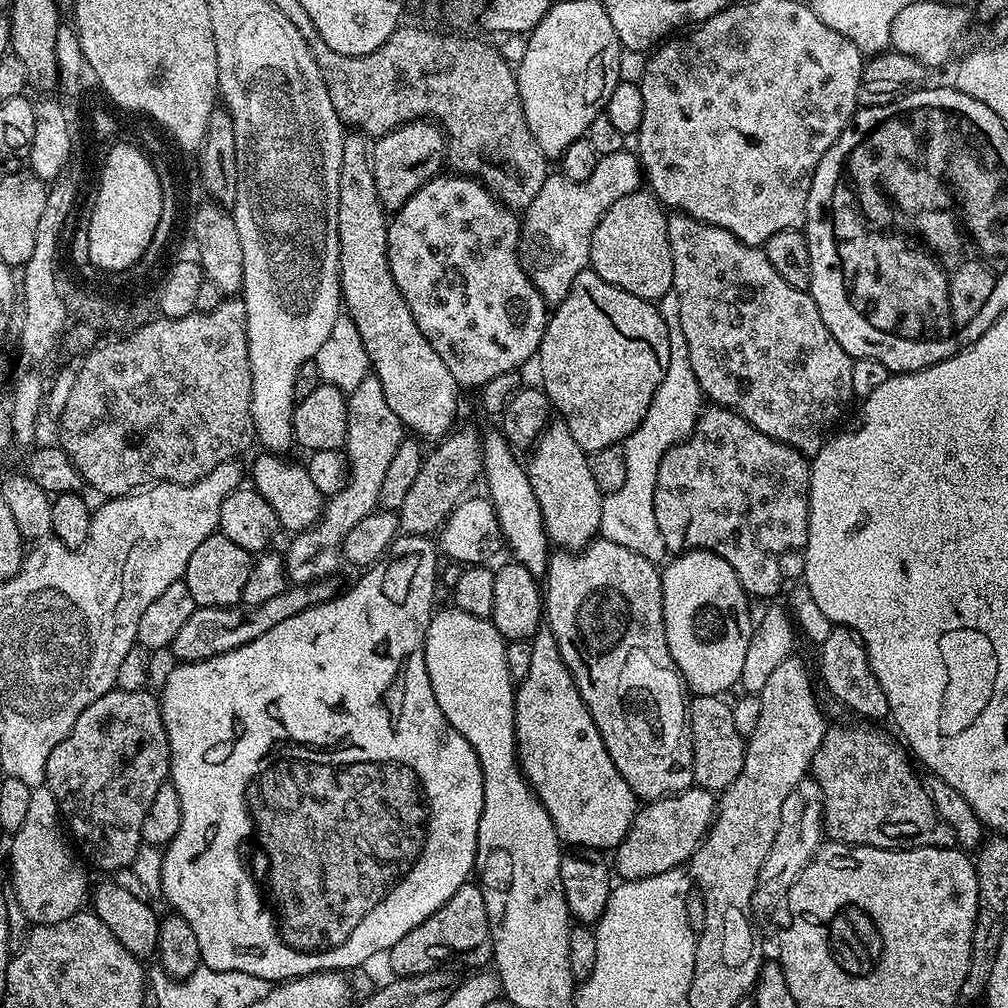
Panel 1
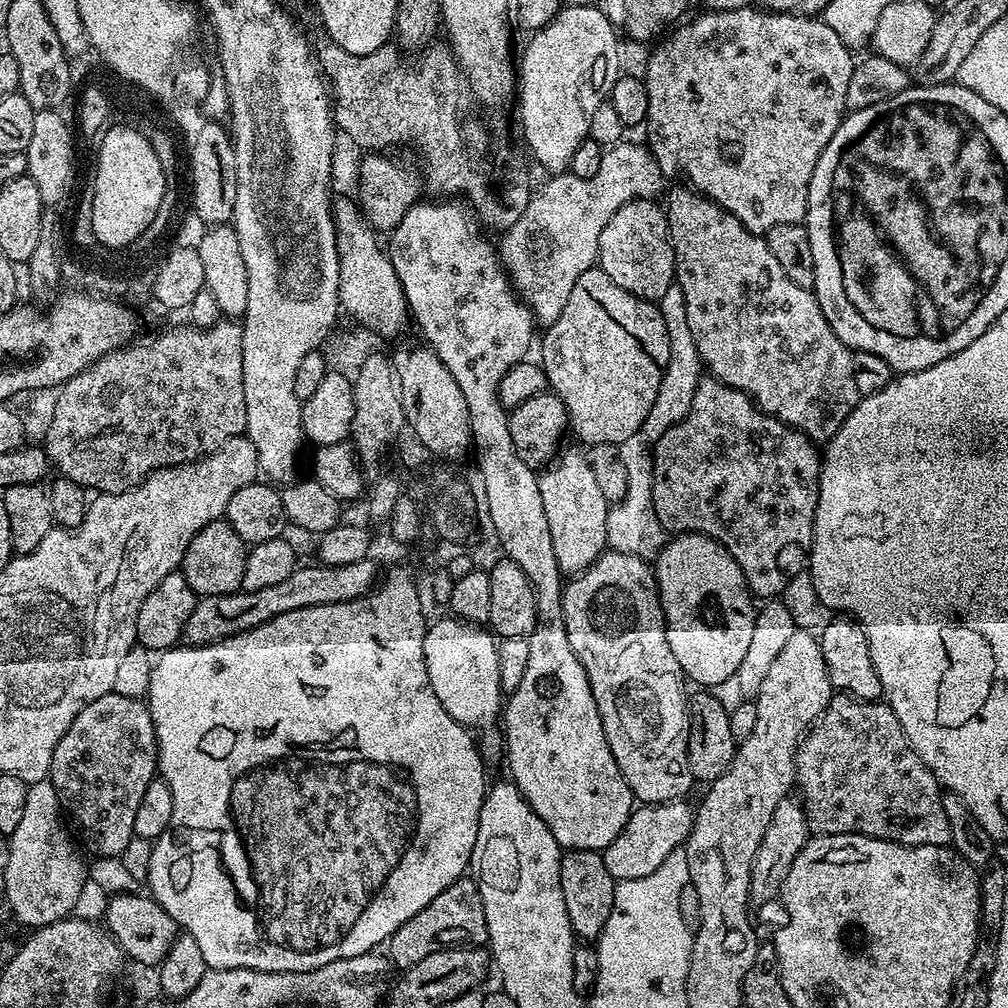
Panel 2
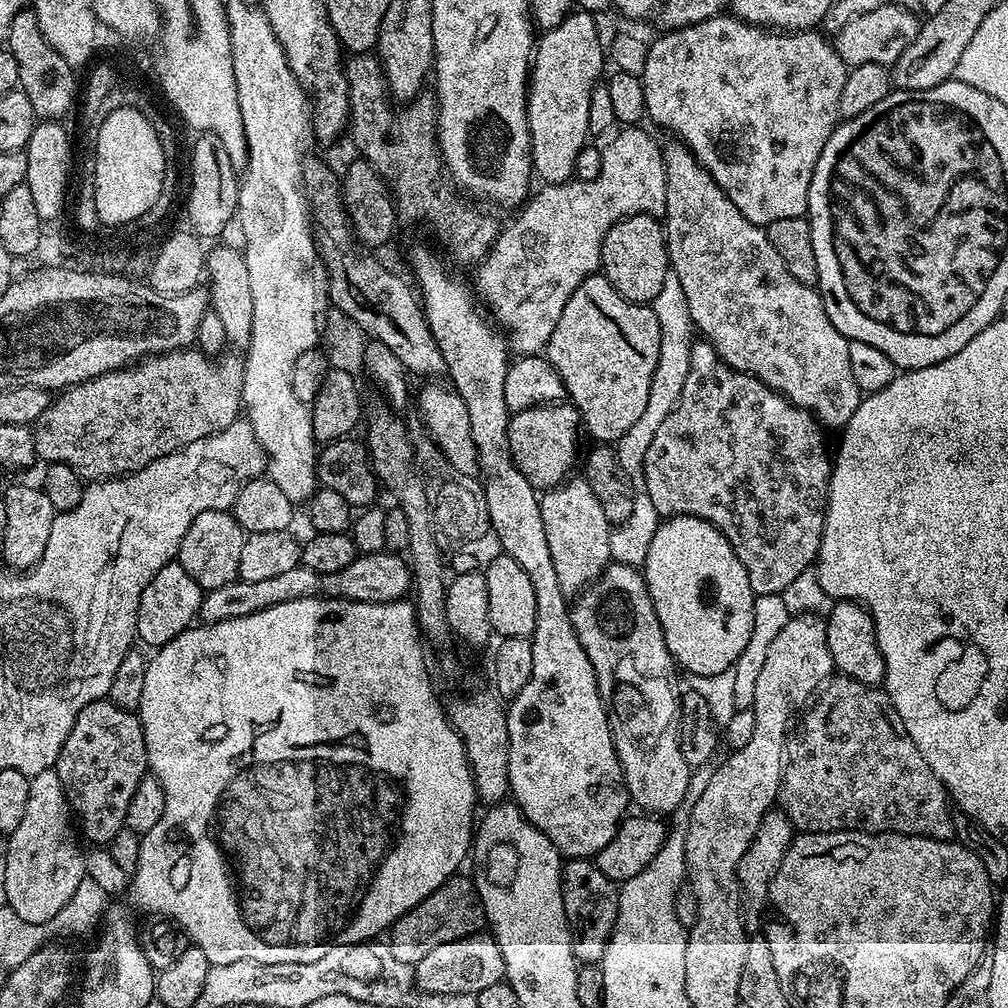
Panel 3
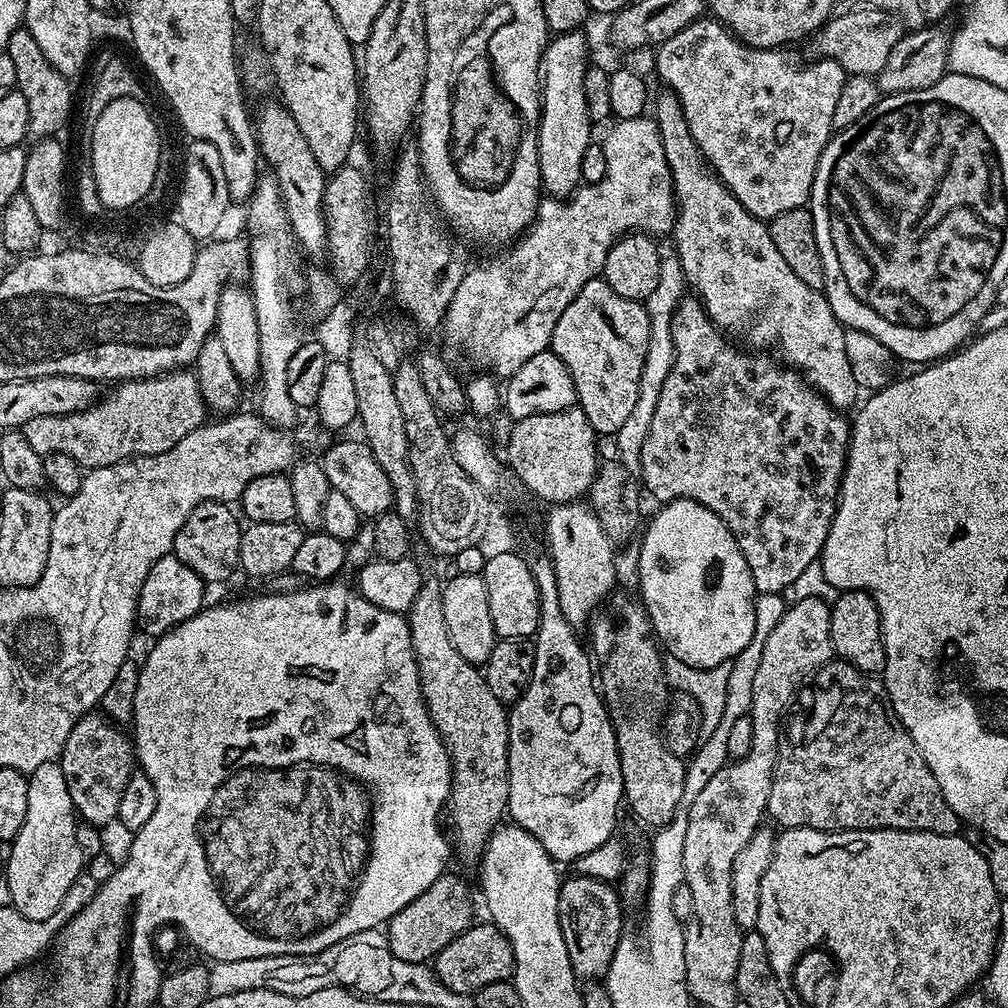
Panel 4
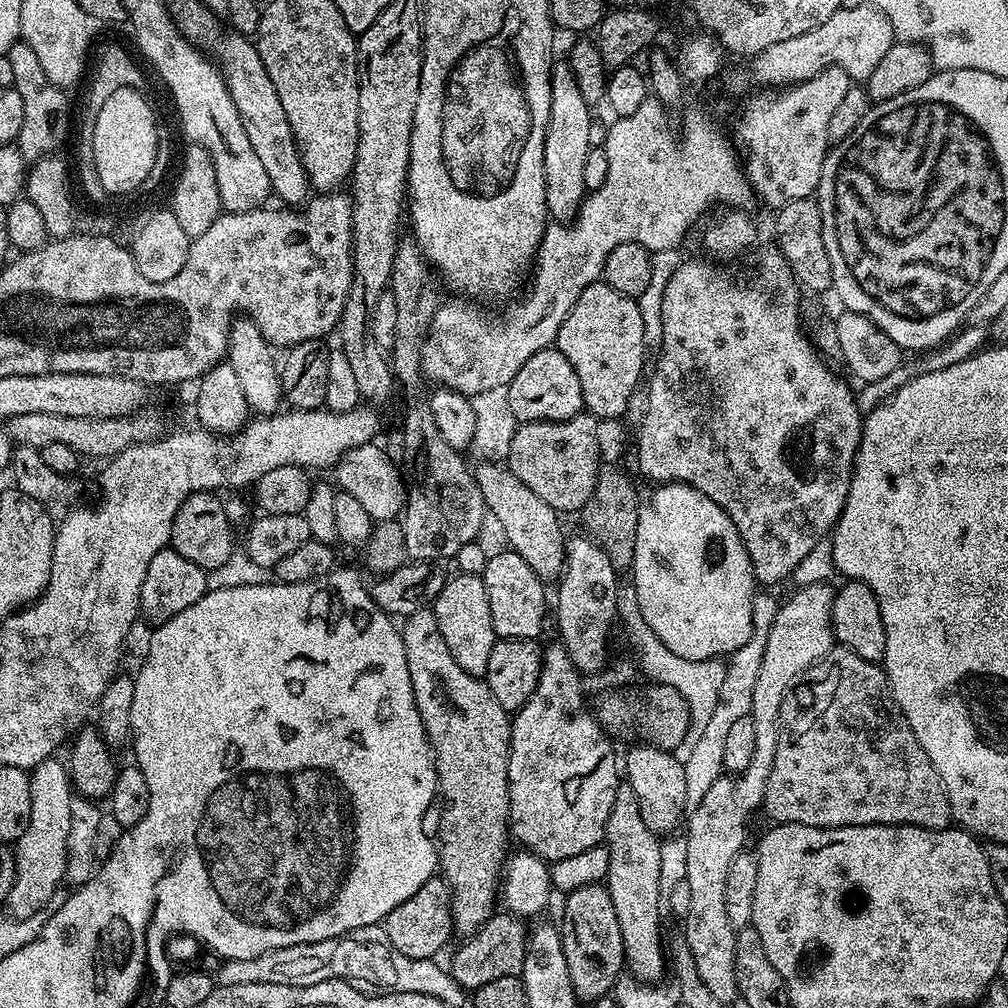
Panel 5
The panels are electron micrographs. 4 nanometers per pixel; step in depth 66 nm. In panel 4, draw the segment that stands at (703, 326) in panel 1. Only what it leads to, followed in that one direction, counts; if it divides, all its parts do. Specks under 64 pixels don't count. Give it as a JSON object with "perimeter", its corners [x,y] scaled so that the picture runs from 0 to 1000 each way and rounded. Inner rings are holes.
{"perimeter":[[[666,87],[656,88],[649,95],[649,118],[671,192],[671,221],[665,234],[671,237],[675,266],[691,290],[688,291],[697,302],[698,311],[723,334],[734,332],[743,346],[765,347],[781,364],[790,366],[825,404],[841,407],[850,400],[851,386],[843,368],[843,355],[839,355],[837,322],[823,308],[816,289],[800,284],[780,264],[768,236],[764,236],[761,221],[744,212],[703,167],[688,141],[688,133],[685,133],[685,125],[681,125],[681,113],[677,113],[673,97]]]}

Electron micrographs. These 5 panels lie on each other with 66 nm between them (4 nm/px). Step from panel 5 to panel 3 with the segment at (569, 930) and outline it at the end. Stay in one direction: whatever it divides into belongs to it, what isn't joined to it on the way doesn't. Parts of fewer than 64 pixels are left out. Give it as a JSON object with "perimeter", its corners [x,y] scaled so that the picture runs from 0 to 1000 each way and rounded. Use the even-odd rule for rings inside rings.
{"perimeter":[[[567,851],[559,858],[556,866],[558,875],[558,899],[562,903],[562,915],[565,923],[565,935],[569,938],[572,953],[579,958],[591,958],[599,951],[601,938],[611,922],[613,891],[612,874],[601,871],[593,863],[590,852]]]}

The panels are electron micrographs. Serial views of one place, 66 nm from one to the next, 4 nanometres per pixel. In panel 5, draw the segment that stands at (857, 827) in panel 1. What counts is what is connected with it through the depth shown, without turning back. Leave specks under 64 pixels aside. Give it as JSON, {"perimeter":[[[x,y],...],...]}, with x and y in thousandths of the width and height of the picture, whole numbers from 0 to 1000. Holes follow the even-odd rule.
{"perimeter":[[[826,642],[824,647],[819,648],[814,655],[809,655],[795,669],[793,677],[786,682],[782,691],[776,696],[773,719],[772,740],[768,744],[768,756],[764,764],[764,772],[760,776],[756,799],[756,806],[763,810],[763,814],[772,817],[795,817],[809,821],[842,821],[856,817],[906,817],[912,821],[938,821],[945,816],[944,801],[940,795],[935,772],[931,772],[931,764],[927,764],[919,744],[915,744],[911,732],[907,732],[907,724],[903,724],[899,712],[894,708],[888,692],[885,691],[881,671],[872,658],[856,655],[842,643]]]}

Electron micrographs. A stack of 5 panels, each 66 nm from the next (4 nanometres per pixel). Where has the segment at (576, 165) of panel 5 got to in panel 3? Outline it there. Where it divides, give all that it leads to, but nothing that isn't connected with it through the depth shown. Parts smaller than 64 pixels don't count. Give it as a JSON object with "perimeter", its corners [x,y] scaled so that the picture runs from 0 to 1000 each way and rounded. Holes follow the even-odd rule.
{"perimeter":[[[574,10],[568,11],[557,24],[550,26],[550,30],[539,33],[530,48],[530,59],[526,64],[526,78],[524,80],[524,128],[526,129],[526,141],[528,142],[528,170],[535,178],[537,175],[537,180],[540,183],[562,183],[564,179],[568,178],[573,153],[585,139],[583,129],[583,122],[585,121],[585,97],[587,96],[587,91],[591,88],[593,80],[600,74],[599,60],[601,63],[601,48],[600,45],[599,48],[595,45],[595,32],[591,29],[591,20],[592,17],[588,13],[576,12]]]}

